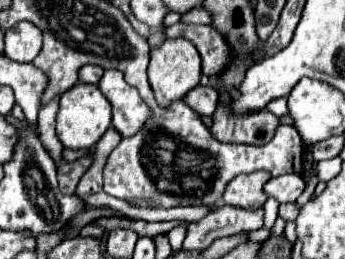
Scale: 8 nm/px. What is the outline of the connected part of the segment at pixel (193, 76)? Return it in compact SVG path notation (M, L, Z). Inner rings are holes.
M166 39L158 49L150 51L148 81L154 91L156 103L160 103L160 109L168 109L168 105L172 105L174 101L184 99L186 93L200 83L200 75L200 55L188 39Z

